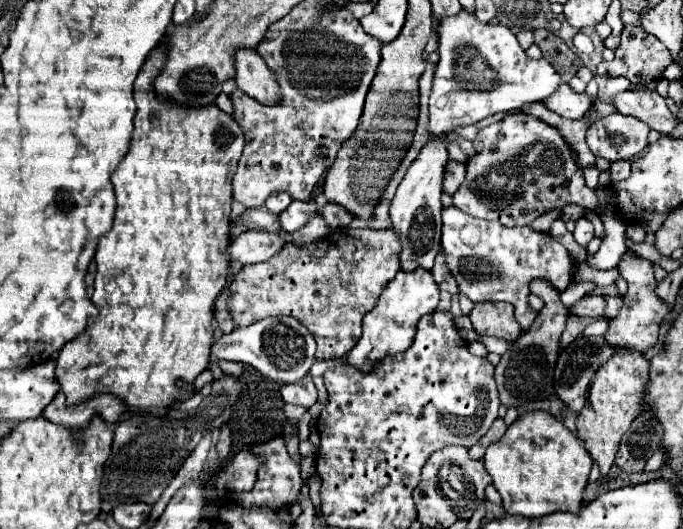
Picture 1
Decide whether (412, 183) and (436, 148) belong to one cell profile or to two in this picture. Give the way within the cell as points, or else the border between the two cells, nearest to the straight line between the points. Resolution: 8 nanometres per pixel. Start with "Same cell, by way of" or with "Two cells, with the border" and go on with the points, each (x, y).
Same cell, by way of (422, 166)

